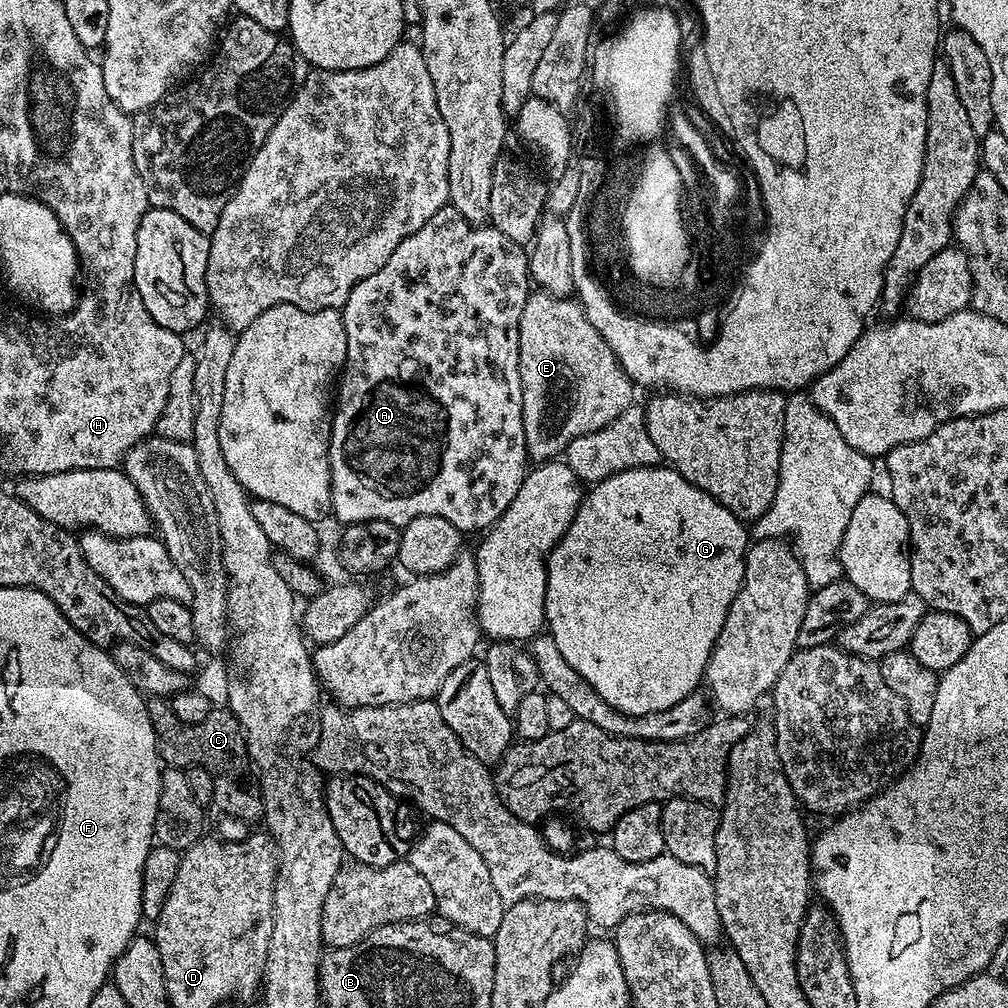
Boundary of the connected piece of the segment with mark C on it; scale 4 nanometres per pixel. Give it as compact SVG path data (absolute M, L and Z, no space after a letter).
M164 698L147 701L150 726L154 726L156 752L165 765L187 770L191 767L204 768L214 778L212 804L220 812L236 820L259 821L264 814L264 797L260 794L260 781L254 775L244 731L238 718L227 707L217 707L202 722L187 724L174 714L171 703Z

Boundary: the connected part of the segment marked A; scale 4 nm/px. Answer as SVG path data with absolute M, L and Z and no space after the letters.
M451 206L438 210L438 214L434 214L434 218L430 218L430 222L426 222L426 226L414 230L414 234L410 234L402 242L398 242L398 250L394 250L394 254L390 254L390 258L386 258L386 266L382 266L382 270L374 270L374 274L370 274L370 278L362 278L362 282L358 282L352 287L350 298L346 298L342 309L344 329L346 330L346 358L342 375L338 380L340 405L337 408L335 405L334 415L331 417L332 437L328 451L330 474L332 475L332 507L330 512L333 517L336 515L340 519L341 525L357 524L367 520L385 520L391 524L403 526L419 516L441 516L446 518L446 522L459 528L461 533L477 532L480 534L491 528L492 523L506 510L506 506L510 506L510 502L514 502L514 494L518 494L518 486L522 486L524 477L530 468L530 457L526 450L526 434L522 422L522 378L520 377L520 319L529 295L530 277L528 274L528 252L525 245L516 244L510 238L506 238L506 234L502 234L502 230L470 223L466 218L462 218L462 214L458 214L456 208Z

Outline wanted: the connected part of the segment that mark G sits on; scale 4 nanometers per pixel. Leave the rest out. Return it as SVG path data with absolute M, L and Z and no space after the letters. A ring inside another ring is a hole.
M671 466L654 468L631 468L616 472L610 478L598 481L587 489L580 502L580 508L574 514L574 522L566 530L566 534L548 553L548 585L546 586L546 606L544 619L546 628L558 642L558 650L594 690L610 706L631 716L638 714L654 714L662 710L670 710L670 706L682 702L691 692L697 691L704 680L704 671L708 665L710 654L714 650L714 642L718 642L718 634L722 634L722 622L726 622L726 614L730 614L730 606L744 585L744 559L750 547L745 521L739 520L726 506L722 506L708 492L694 486L682 474L678 474Z

